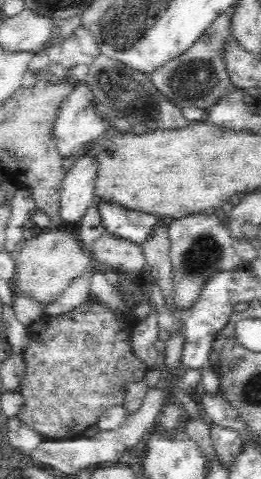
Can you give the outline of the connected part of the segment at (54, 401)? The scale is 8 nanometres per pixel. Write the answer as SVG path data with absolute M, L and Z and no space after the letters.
M89 300L60 316L41 315L29 326L31 345L22 357L24 374L17 392L21 397L21 410L17 420L43 441L72 439L82 436L86 428L98 422L109 408L123 404L123 389L141 381L148 372L146 366L131 355L129 335L136 320L119 322L100 304Z

